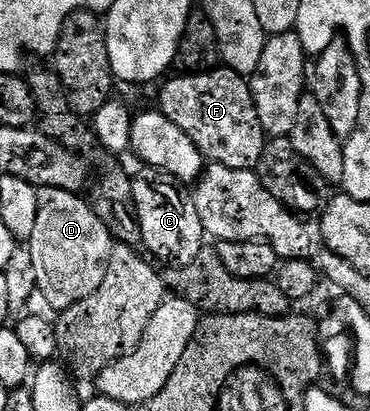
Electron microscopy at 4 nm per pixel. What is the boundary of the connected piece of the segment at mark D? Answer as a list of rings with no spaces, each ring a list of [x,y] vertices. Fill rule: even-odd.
[[[48,186],[39,190],[37,225],[29,243],[31,270],[35,273],[37,290],[56,312],[70,311],[101,288],[112,245],[110,228],[96,216],[94,205],[86,197]]]

